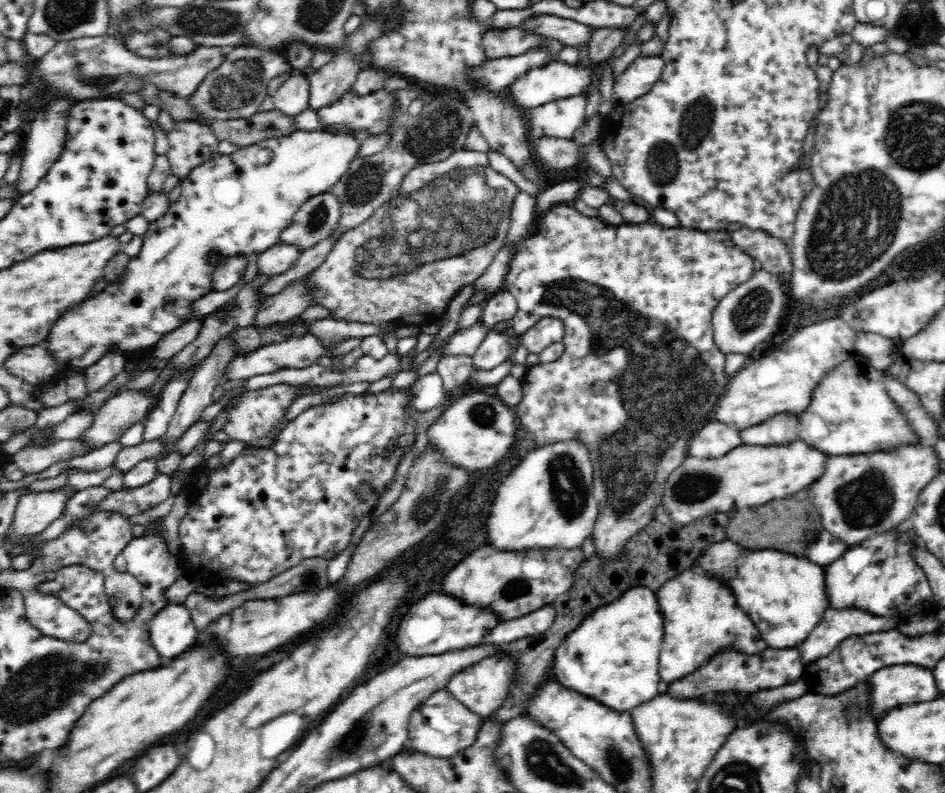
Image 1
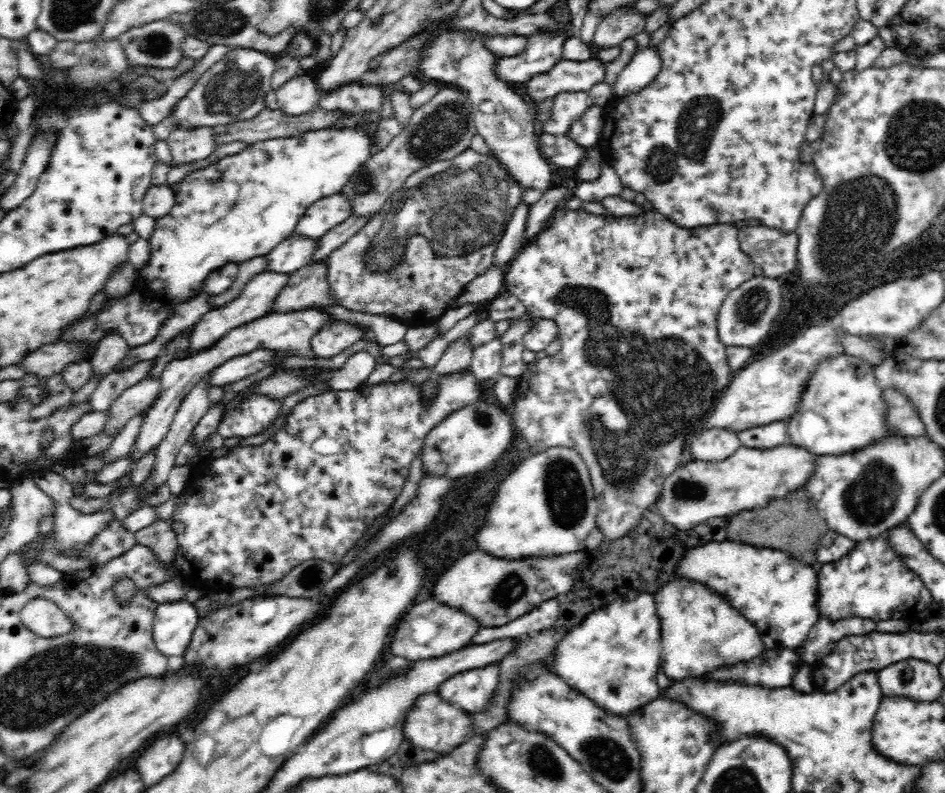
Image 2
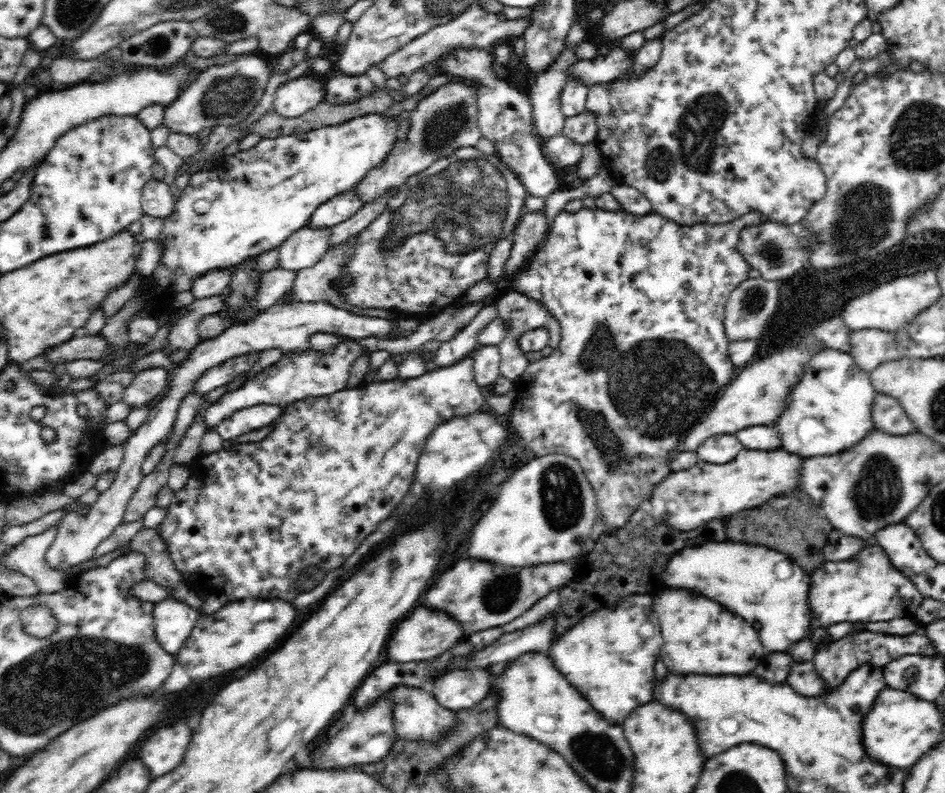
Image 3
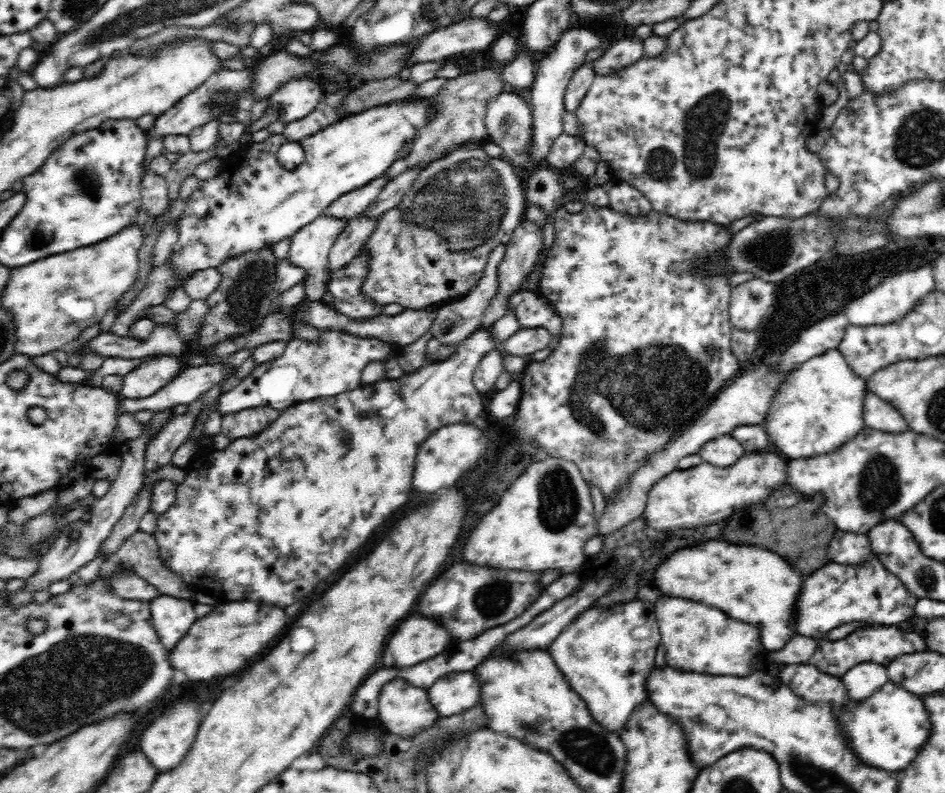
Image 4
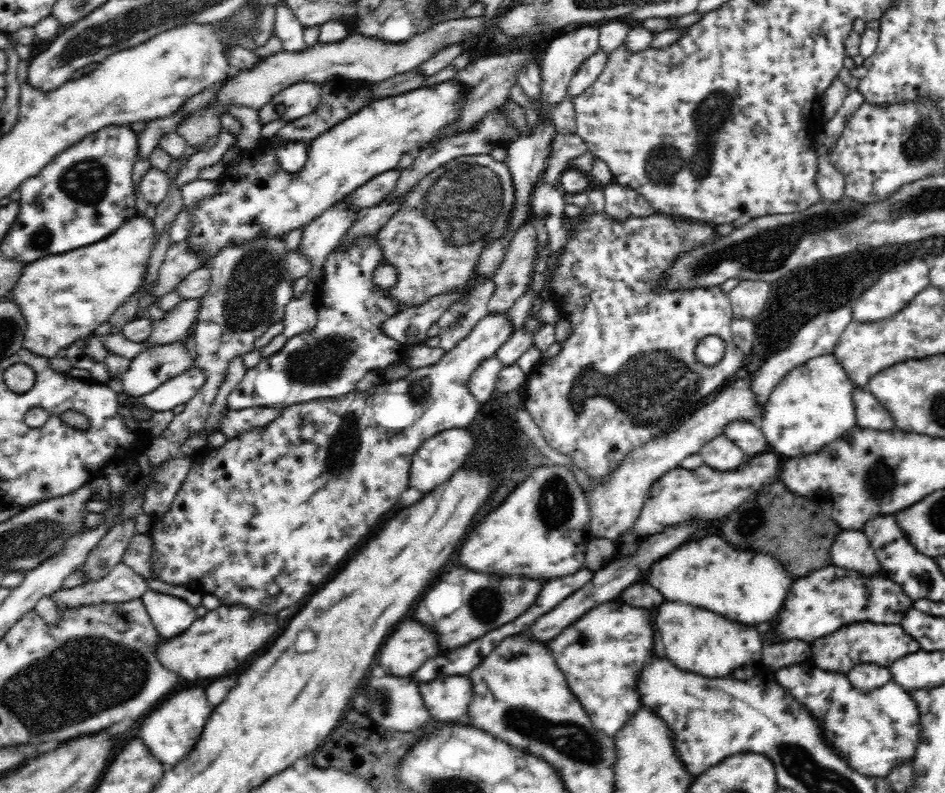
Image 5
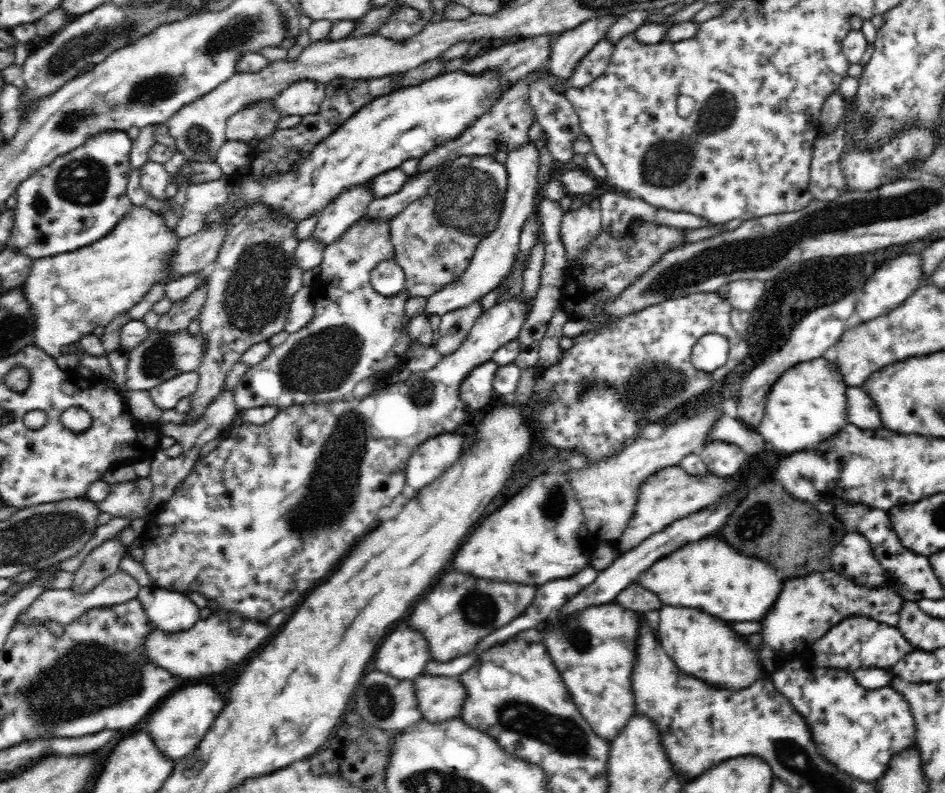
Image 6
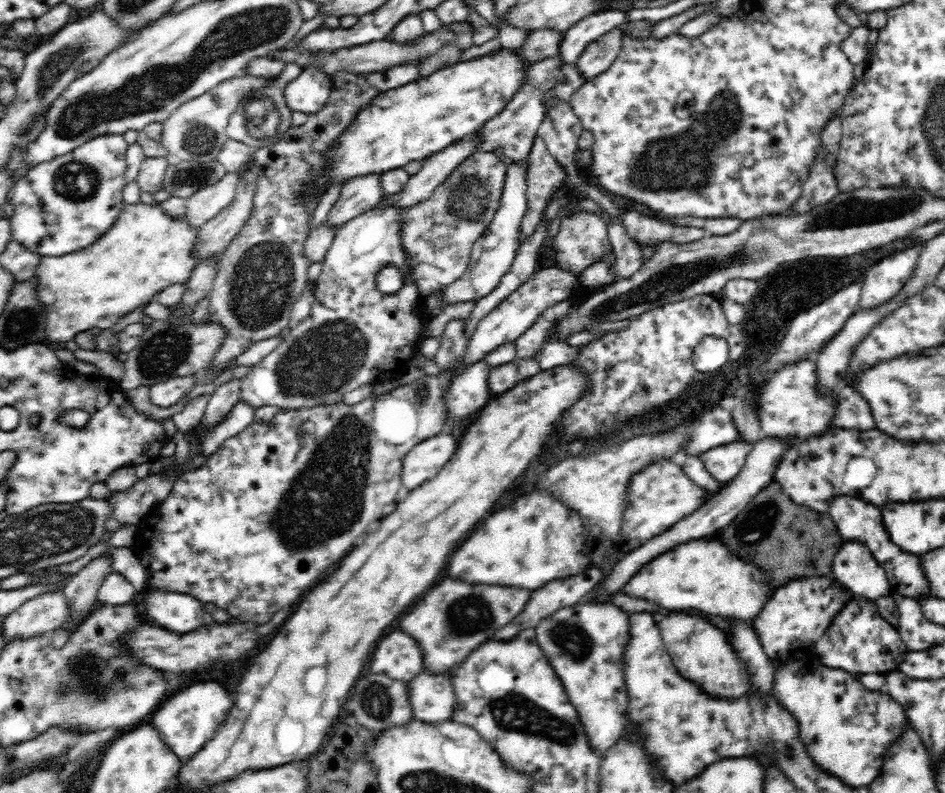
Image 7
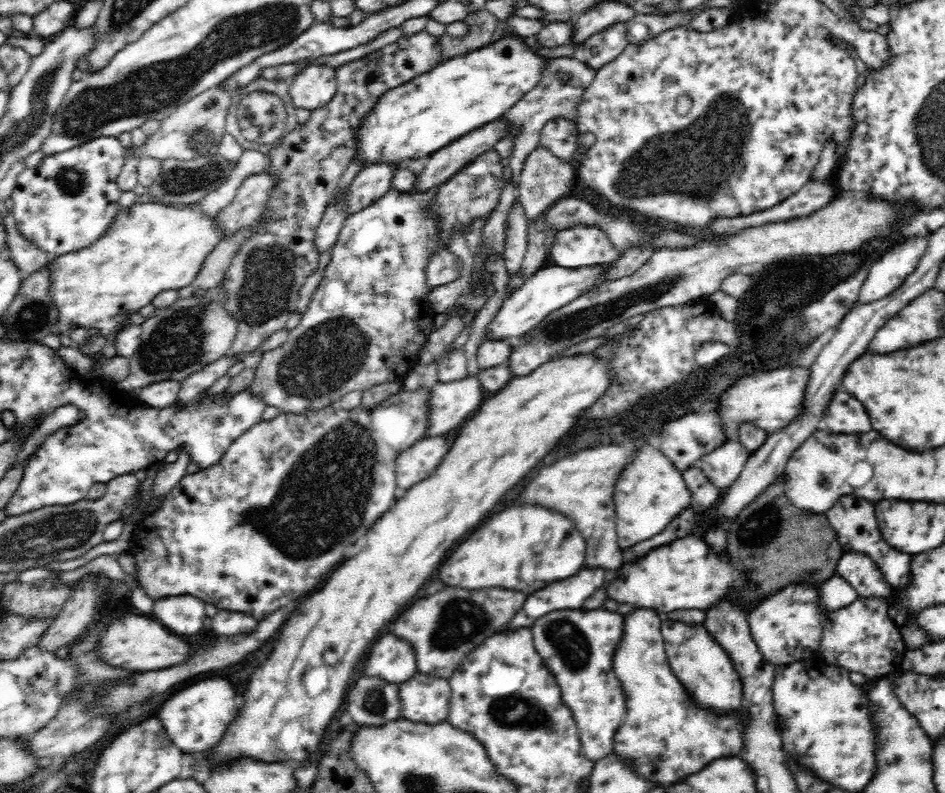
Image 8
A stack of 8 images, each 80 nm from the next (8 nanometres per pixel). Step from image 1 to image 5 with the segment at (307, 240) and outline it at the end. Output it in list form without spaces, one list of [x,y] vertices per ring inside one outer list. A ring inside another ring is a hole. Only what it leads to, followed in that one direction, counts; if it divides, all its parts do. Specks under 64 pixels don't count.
[[[400,169],[389,170],[383,172],[379,176],[372,178],[367,184],[356,189],[345,197],[349,204],[353,204],[355,208],[368,208],[374,206],[385,198],[396,188],[398,180],[400,180]]]

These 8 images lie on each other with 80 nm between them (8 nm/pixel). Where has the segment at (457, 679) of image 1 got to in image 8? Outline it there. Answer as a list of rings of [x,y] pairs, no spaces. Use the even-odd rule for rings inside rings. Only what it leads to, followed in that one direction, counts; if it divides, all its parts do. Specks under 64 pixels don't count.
[[[417,673],[398,684],[400,718],[426,724],[438,724],[448,716],[451,688],[446,679],[434,679]]]

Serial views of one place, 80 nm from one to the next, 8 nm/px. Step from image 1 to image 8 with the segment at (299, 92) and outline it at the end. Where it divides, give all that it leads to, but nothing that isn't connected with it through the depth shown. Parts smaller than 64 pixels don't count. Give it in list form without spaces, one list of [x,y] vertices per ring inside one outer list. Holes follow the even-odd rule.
[[[312,64],[301,69],[290,85],[295,108],[313,111],[329,103],[337,91],[336,73],[337,67],[327,64]]]

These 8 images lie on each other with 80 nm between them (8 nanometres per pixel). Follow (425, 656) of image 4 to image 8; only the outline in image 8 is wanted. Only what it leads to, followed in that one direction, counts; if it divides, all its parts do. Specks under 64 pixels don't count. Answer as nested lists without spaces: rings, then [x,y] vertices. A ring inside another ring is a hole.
[[[392,634],[374,642],[364,664],[364,676],[399,684],[416,675],[416,655],[412,645]]]

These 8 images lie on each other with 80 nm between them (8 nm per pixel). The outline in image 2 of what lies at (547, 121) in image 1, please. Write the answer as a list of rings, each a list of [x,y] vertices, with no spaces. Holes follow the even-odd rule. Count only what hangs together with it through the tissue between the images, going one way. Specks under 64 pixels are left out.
[[[566,90],[555,95],[553,98],[553,111],[551,122],[548,125],[540,126],[541,132],[566,135],[570,130],[570,124],[578,120],[584,111],[593,104],[589,91],[578,90],[570,92]]]

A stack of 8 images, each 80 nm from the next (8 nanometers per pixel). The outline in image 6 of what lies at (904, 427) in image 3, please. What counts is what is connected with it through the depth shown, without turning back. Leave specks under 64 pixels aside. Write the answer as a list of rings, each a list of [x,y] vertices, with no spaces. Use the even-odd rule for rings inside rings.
[[[848,387],[845,396],[849,424],[866,430],[881,428],[881,417],[876,404],[862,387]]]

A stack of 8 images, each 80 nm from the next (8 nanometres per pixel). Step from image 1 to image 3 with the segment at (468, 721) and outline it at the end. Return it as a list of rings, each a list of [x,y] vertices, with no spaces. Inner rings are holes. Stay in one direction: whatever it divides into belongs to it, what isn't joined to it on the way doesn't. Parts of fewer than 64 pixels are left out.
[[[406,685],[392,686],[384,695],[388,699],[388,703],[392,705],[392,723],[396,736],[400,739],[416,740],[416,739],[429,739],[438,740],[444,734],[448,734],[450,730],[454,730],[454,718],[456,713],[450,711],[436,699],[428,688],[416,688]]]

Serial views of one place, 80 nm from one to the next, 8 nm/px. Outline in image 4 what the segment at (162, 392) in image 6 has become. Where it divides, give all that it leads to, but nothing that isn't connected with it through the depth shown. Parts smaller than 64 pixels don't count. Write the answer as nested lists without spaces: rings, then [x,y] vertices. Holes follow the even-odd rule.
[[[219,363],[206,364],[197,367],[185,368],[169,384],[160,388],[154,395],[146,398],[125,398],[122,402],[124,412],[136,413],[140,410],[164,412],[174,407],[190,405],[199,396],[209,391],[220,380],[228,378],[230,367],[224,372],[224,366]]]

